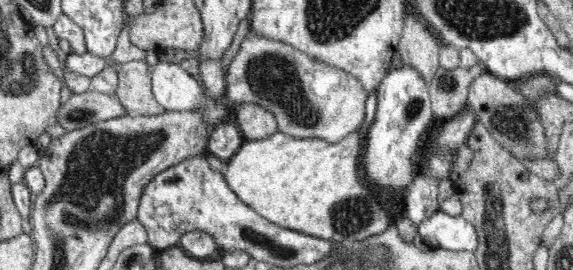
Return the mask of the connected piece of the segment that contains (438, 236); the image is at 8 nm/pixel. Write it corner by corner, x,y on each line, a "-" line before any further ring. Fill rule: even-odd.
437,210
432,216
425,218
418,227
420,236
428,239
432,246
438,246
439,248
450,251
472,251
474,254
479,248
478,231
476,231
476,227
471,225
461,215
452,216
441,210

